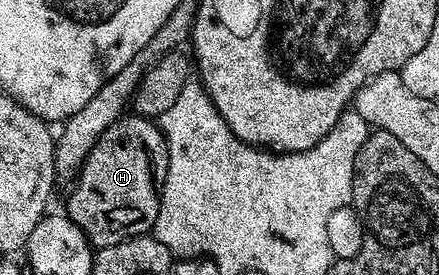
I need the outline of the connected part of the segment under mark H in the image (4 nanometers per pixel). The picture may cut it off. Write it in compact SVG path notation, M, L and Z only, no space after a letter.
M137 114L123 115L92 146L88 158L78 169L73 181L74 193L66 200L65 215L77 224L78 229L89 239L95 249L116 246L128 238L147 235L159 217L160 190L168 170L168 150L162 130L153 119Z

